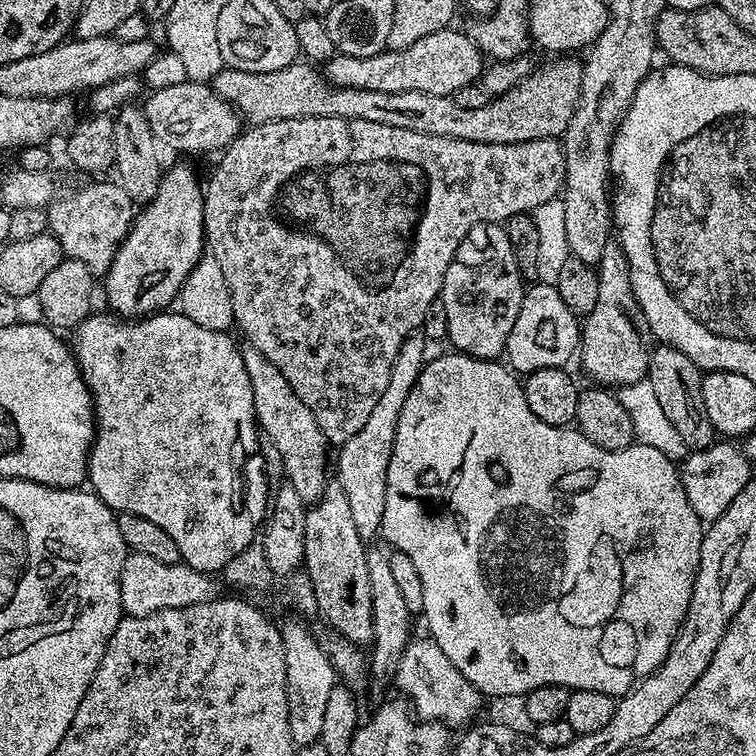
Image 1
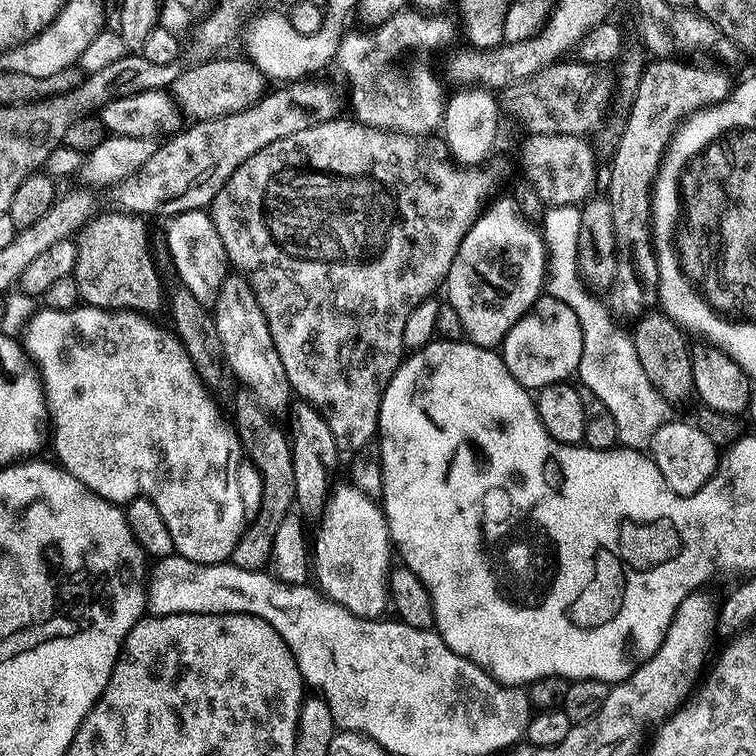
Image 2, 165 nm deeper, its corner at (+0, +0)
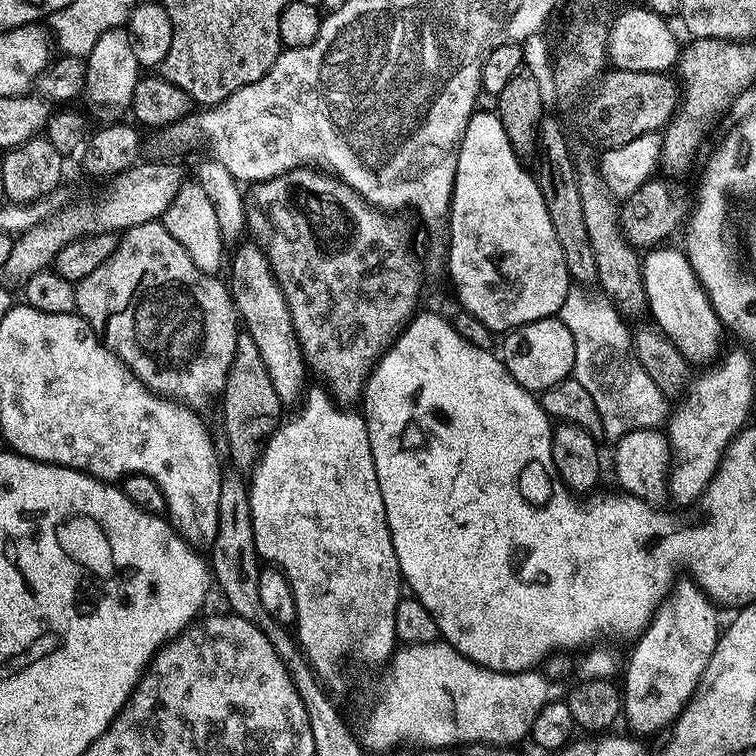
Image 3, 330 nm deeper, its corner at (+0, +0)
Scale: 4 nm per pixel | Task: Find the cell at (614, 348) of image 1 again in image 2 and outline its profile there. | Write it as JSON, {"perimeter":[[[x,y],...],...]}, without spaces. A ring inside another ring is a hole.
{"perimeter":[[[653,59],[653,64],[641,74],[636,93],[632,96],[632,109],[624,124],[624,133],[612,156],[612,169],[608,172],[606,197],[613,208],[617,258],[616,280],[610,294],[624,312],[636,307],[651,309],[660,294],[656,246],[652,242],[653,185],[668,144],[676,129],[689,116],[722,102],[734,87],[734,80],[722,69],[712,64],[686,64],[681,60]]]}

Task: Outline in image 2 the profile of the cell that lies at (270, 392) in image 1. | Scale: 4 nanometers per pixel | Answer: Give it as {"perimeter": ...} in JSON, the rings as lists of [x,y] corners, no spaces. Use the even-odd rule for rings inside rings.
{"perimeter":[[[232,272],[225,277],[218,298],[212,305],[212,315],[231,375],[244,380],[242,382],[252,389],[265,408],[287,409],[293,391],[286,378],[286,366],[282,366],[282,358],[278,358],[274,338],[270,338],[270,326],[246,276]]]}

